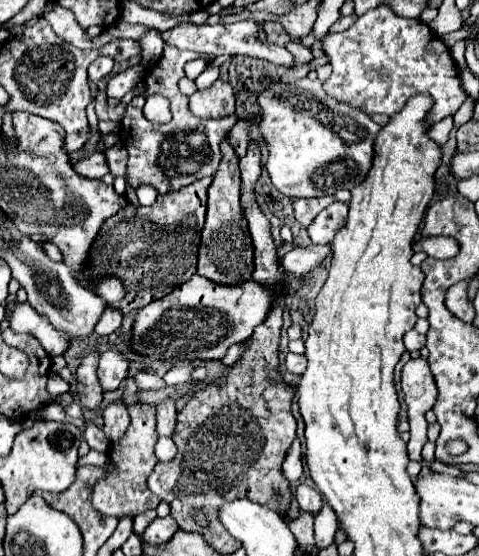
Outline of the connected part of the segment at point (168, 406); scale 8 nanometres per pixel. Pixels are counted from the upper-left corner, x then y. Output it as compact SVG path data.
M168 398L168 400L162 400L158 406L156 406L158 414L156 414L156 432L162 434L162 436L172 436L174 434L174 428L176 428L176 408L174 408L174 400Z

